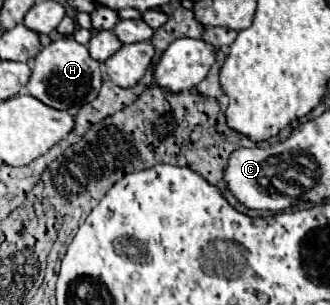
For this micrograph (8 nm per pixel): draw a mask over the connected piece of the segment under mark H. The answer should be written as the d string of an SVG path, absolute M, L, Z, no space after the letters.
M72 36L58 38L50 42L46 48L42 48L38 56L30 62L30 68L32 68L32 76L26 84L28 94L44 102L46 106L64 110L68 114L76 114L82 106L94 100L102 86L100 62L90 58L88 48L78 44Z

